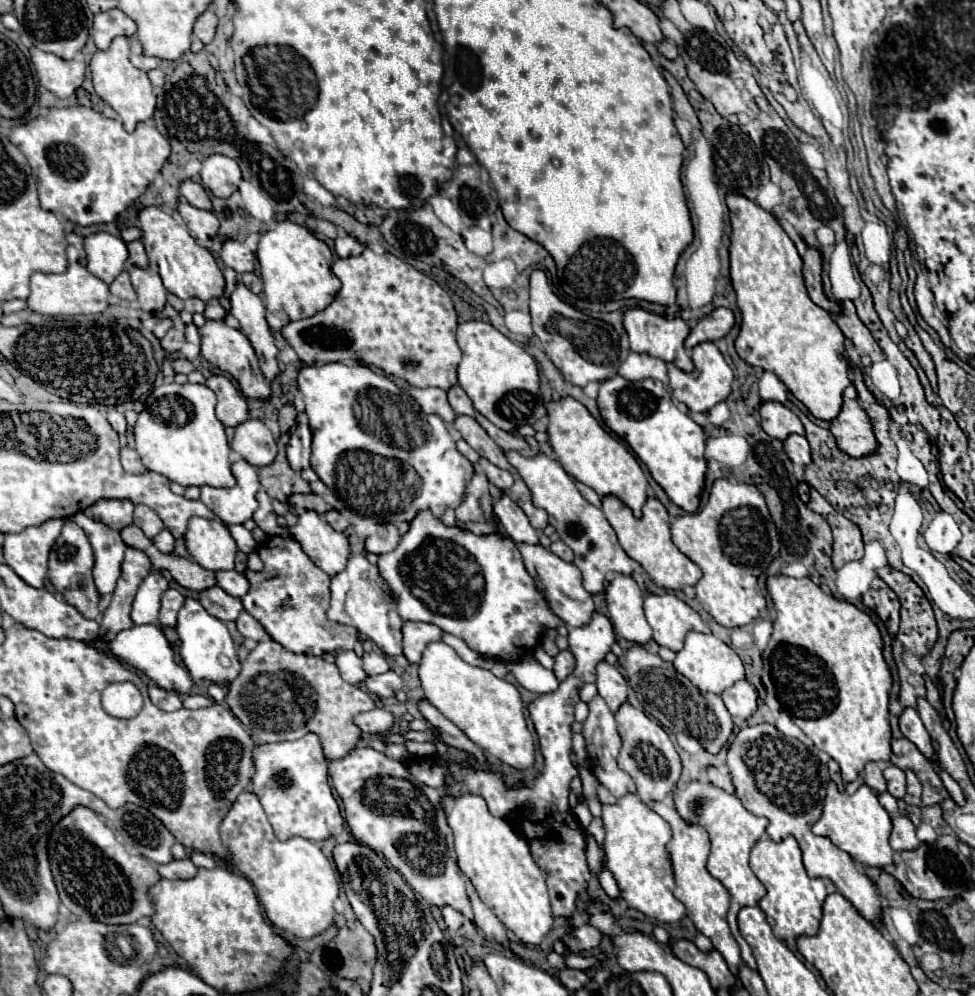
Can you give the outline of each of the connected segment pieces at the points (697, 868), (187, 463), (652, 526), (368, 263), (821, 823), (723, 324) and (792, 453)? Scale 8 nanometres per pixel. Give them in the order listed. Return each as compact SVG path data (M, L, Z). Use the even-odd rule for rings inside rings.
M668 800L668 806L666 806L666 802L652 802L650 808L656 814L660 814L666 822L670 822L672 832L674 832L672 840L668 842L668 852L670 852L670 860L672 860L672 868L674 868L674 878L676 878L674 896L686 906L688 918L694 922L696 930L712 940L714 948L724 956L730 972L738 978L736 970L740 970L740 962L742 962L740 948L738 948L736 940L732 938L732 932L730 932L728 922L726 922L726 912L728 912L728 906L730 906L730 894L706 870L706 860L708 860L708 854L710 854L710 840L708 840L706 830L700 828L700 826L684 822L678 816L678 812L674 810L670 800Z
M162 384L160 388L154 388L150 394L146 408L138 414L138 422L134 426L134 436L136 436L136 452L142 458L142 464L156 472L166 476L170 482L176 482L184 488L188 486L216 486L216 488L232 488L236 484L236 478L232 474L232 462L230 462L230 444L224 432L224 424L216 418L214 414L216 406L216 394L202 386L202 384ZM176 394L184 400L188 400L194 406L194 416L188 420L184 426L176 424L166 424L156 420L150 414L150 404L156 402L162 396Z
M602 496L602 512L606 516L606 520L610 522L610 526L614 528L620 546L624 548L624 552L634 558L648 574L650 578L668 590L680 590L684 586L694 586L700 576L702 570L696 566L696 562L692 562L686 554L682 554L670 540L670 516L664 508L664 504L658 498L648 498L644 508L642 508L642 518L636 518L632 514L632 510L628 510L628 506L624 506L620 502L620 498L616 496Z
M364 250L360 256L338 258L332 264L332 272L340 278L342 288L334 302L312 318L296 320L284 326L282 336L296 350L298 358L306 364L324 362L364 362L382 368L386 374L404 378L410 386L418 388L442 388L448 390L456 384L456 368L462 360L462 350L456 342L458 316L450 296L426 274L418 272L404 260L392 254L374 254Z
M828 782L828 794L824 800L822 816L812 826L814 834L828 836L832 844L836 844L840 850L848 852L856 862L872 868L884 868L888 864L894 864L894 850L888 844L888 836L892 832L892 818L878 802L878 796L872 792L870 786L860 786L860 790L852 796L838 792L836 784Z
M714 308L714 312L698 320L698 324L692 328L684 344L686 348L694 348L696 344L706 340L716 342L724 338L732 326L734 326L734 312L730 308Z
M798 434L788 436L784 440L784 450L792 462L802 462L806 466L812 462L812 450L810 450L810 444L804 436L798 436Z

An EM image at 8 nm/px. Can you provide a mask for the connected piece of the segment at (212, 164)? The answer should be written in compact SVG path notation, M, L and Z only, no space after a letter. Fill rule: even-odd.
M212 154L202 162L202 184L218 198L228 198L238 190L242 182L240 166L234 158L224 154Z

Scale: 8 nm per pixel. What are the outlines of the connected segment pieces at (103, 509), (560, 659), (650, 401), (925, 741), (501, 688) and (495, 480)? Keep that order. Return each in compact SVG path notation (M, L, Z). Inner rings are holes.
M100 500L84 510L84 514L92 520L98 520L112 530L122 530L132 524L134 504L130 500Z
M570 650L558 652L558 656L556 656L554 660L556 660L556 664L554 664L554 674L556 674L558 682L560 682L560 680L564 680L564 678L574 670L576 660L574 660L574 656L572 656Z
M612 376L602 382L598 392L598 408L602 420L614 434L628 442L634 454L648 466L652 478L664 488L668 498L686 512L696 512L706 474L706 434L702 426L676 408L666 386L652 378L628 382L626 378Z
M906 708L900 716L900 730L902 734L916 744L916 748L930 760L930 762L936 762L936 752L934 752L934 746L930 742L930 734L926 732L920 716L916 714L914 708Z
M430 642L426 646L418 676L422 680L426 700L482 750L516 770L530 770L534 766L534 738L526 726L522 696L514 684L496 678L490 670L466 664L456 650L444 642Z
M480 458L480 470L484 470L484 474L488 476L488 480L498 488L498 490L508 490L514 482L514 476L506 470L500 470L498 466L494 466L492 462L488 462L486 458Z

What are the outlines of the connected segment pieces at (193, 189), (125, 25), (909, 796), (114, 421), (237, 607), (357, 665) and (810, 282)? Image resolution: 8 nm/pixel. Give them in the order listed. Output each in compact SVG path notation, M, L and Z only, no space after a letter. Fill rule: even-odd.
M184 180L180 184L180 194L196 208L204 208L204 210L212 210L212 204L210 204L210 198L206 194L206 190L202 188L202 184L194 182L194 180Z
M118 8L94 16L92 38L100 50L108 50L110 42L116 36L132 36L134 32L136 32L136 22Z
M906 770L906 776L908 776L908 790L906 790L904 800L906 800L908 804L918 804L918 806L922 806L922 800L920 800L920 796L922 796L920 780L916 778L916 774L912 774L912 770Z
M110 410L110 412L108 412L108 422L112 424L112 428L114 428L118 434L126 434L128 424L126 424L124 414L120 414L120 412L116 412L116 410Z
M214 586L214 588L208 588L208 590L200 592L200 598L198 600L206 608L208 614L216 616L222 622L236 620L240 616L240 612L244 610L242 602L238 598L232 598L220 586Z
M354 650L340 652L336 656L336 666L340 668L340 674L348 684L360 684L366 680L366 672L362 668L362 658L358 658L354 654Z
M808 248L806 256L804 256L804 282L806 282L806 288L808 288L808 294L810 294L812 302L816 302L820 308L828 310L832 316L838 316L842 312L842 306L836 300L830 300L824 294L824 286L822 286L822 256L814 248Z

